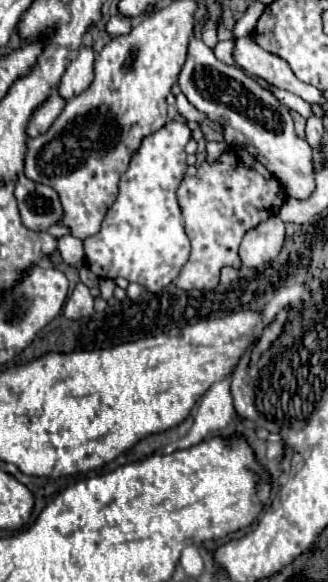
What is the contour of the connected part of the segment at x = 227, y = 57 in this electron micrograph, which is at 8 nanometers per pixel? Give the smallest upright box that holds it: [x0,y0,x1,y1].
[215,41,235,65]

